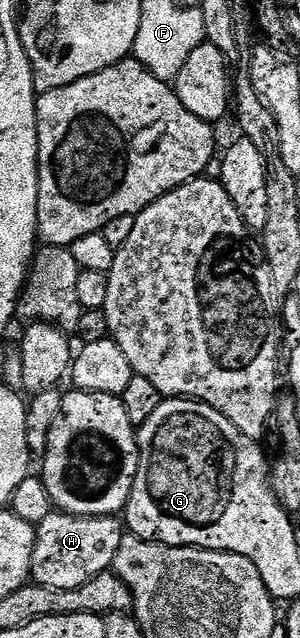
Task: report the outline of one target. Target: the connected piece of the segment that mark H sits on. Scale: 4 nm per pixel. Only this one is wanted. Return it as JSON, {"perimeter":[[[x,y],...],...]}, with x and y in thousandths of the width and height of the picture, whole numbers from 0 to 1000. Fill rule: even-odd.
{"perimeter":[[[170,801],[167,809],[123,821],[113,835],[100,882],[110,914],[173,925],[253,925],[253,918],[280,918],[377,886],[410,839],[403,813],[373,809],[227,809],[213,803]]]}

